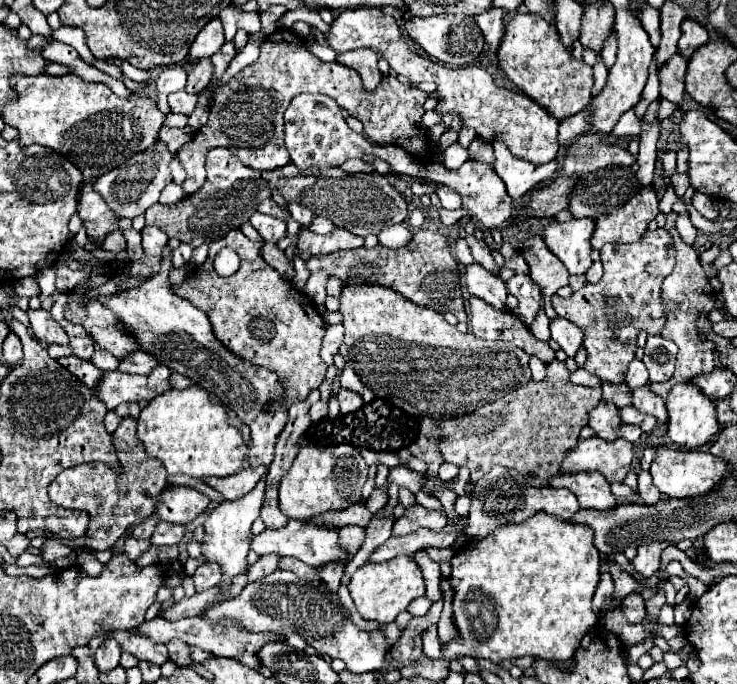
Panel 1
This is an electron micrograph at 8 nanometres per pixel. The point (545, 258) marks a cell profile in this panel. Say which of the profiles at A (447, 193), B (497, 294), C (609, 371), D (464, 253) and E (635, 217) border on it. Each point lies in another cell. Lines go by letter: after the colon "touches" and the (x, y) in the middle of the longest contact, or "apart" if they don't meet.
A: apart
B: apart
C: touches (553, 306)
D: apart
E: apart

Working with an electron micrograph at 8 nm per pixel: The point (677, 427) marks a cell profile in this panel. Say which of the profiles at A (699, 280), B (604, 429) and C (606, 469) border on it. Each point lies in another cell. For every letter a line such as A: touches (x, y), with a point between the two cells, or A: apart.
A: touches (673, 386)
B: apart
C: apart

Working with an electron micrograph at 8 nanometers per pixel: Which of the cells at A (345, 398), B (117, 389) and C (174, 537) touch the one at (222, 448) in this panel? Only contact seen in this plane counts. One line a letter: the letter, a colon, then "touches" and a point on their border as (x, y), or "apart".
A: apart
B: touches (160, 394)
C: apart

